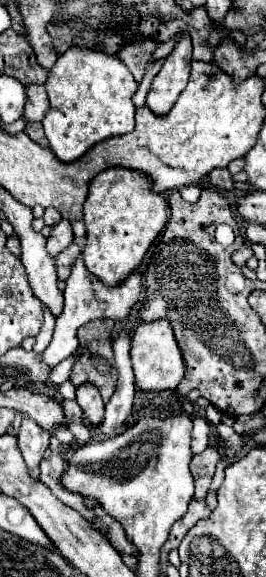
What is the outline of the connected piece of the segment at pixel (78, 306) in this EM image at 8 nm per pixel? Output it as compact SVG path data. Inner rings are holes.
M79 257L77 263L73 265L73 271L67 279L67 287L65 287L65 307L63 313L57 317L55 323L55 331L53 331L53 341L49 343L49 347L43 353L43 361L51 367L55 367L57 363L61 363L63 359L67 359L79 345L77 341L77 329L93 319L99 317L109 317L113 321L117 319L127 319L131 315L131 309L141 301L141 291L143 291L143 275L133 273L127 281L123 281L117 287L107 287L101 285L101 281L93 281L95 277L85 269L83 259Z

